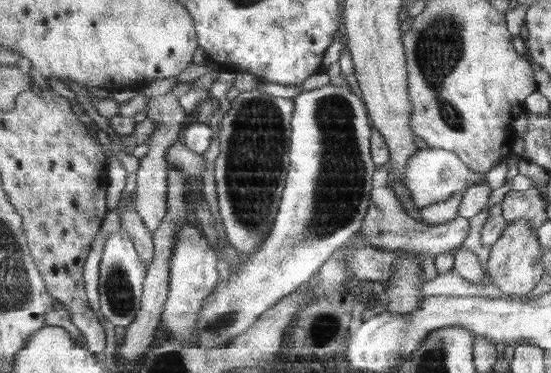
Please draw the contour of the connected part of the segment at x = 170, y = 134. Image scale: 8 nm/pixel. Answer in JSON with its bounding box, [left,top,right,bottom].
[133,95,187,233]

